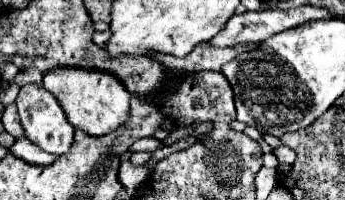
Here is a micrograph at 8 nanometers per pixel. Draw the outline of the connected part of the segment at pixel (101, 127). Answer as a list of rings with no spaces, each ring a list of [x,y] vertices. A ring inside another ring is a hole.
[[[57,68],[43,76],[43,88],[57,98],[69,124],[89,136],[105,136],[129,120],[131,94],[127,94],[125,86],[113,74],[81,68]]]

